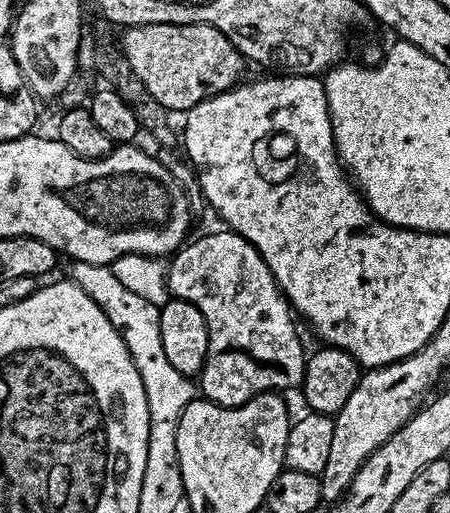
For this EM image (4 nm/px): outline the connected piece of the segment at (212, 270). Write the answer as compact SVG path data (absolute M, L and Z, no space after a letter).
M230 230L222 231L199 236L195 241L192 239L170 257L167 290L174 299L195 304L197 310L201 310L201 318L205 318L211 351L209 366L204 367L197 377L202 395L222 408L236 408L246 400L252 400L259 392L298 389L303 383L307 356L295 329L293 309L287 297L279 291L279 285L261 254L245 237Z

